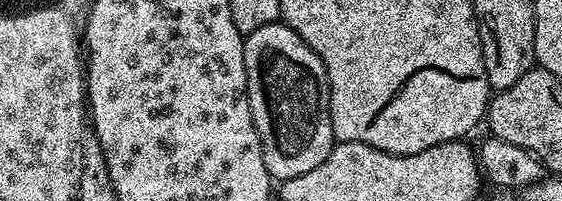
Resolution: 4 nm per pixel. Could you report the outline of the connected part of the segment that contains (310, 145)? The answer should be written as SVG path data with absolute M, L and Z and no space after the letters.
M282 22L261 26L261 30L246 33L243 49L249 110L253 114L253 126L257 126L261 154L265 158L269 174L279 182L297 178L297 174L309 174L313 166L321 166L321 162L325 162L325 158L337 143L331 125L331 95L327 85L327 71L321 58L289 25Z

